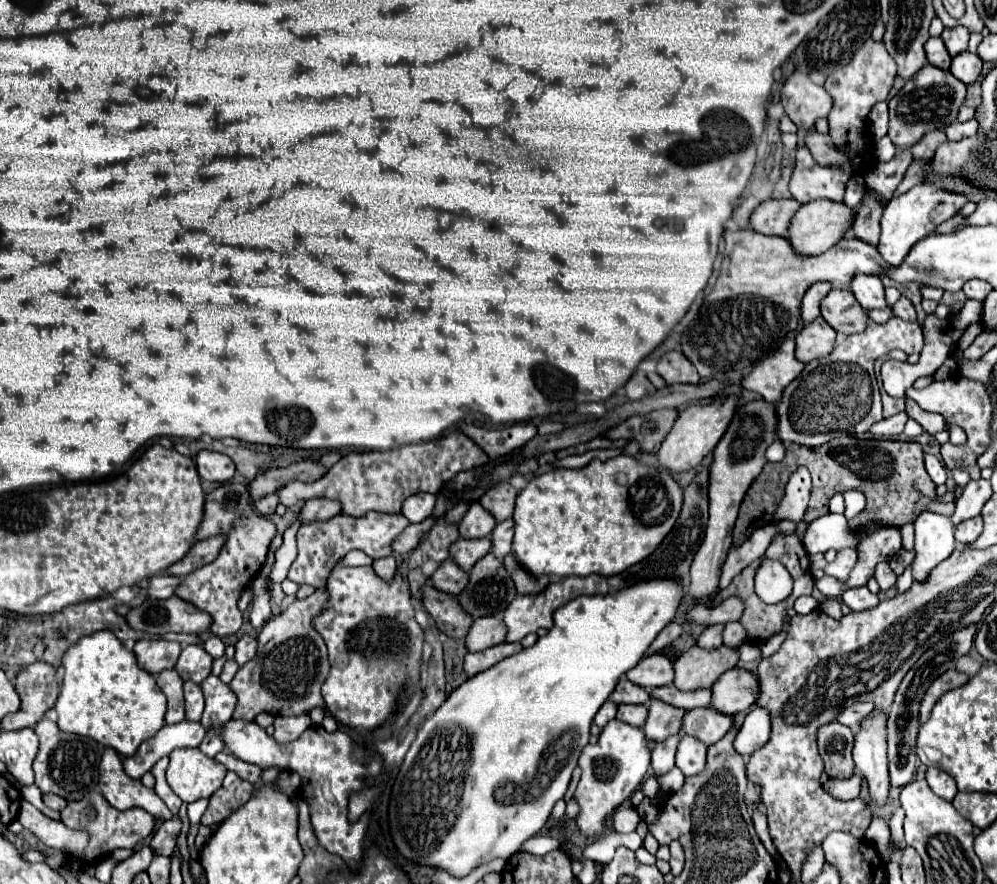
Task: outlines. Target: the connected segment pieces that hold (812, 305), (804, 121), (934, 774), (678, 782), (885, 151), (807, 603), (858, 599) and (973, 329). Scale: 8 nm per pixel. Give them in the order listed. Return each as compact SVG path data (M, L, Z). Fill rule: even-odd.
M817 283L813 287L809 287L809 291L805 293L803 299L803 307L801 307L801 317L803 323L809 325L811 321L815 321L821 315L821 299L831 291L831 283Z
M795 71L781 91L781 103L785 107L785 113L789 119L803 131L813 131L815 121L821 117L827 117L833 99L825 91L825 87L815 85L809 75Z
M927 769L927 783L933 793L937 793L939 797L943 797L947 801L951 801L957 795L955 779L941 769Z
M673 767L673 771L669 771L669 775L663 775L661 779L657 779L659 781L659 785L661 785L661 789L663 791L667 791L667 793L675 793L675 791L679 791L681 787L683 787L683 783L685 783L685 775L681 775L681 771L677 769L677 767Z
M887 135L881 137L881 139L877 141L877 145L875 145L875 157L877 157L879 161L889 161L893 155L895 155L895 147L893 147L891 139L889 139Z
M799 597L799 599L795 601L795 611L801 613L801 615L807 615L807 613L815 611L817 607L819 607L819 603L817 603L813 597Z
M851 587L843 595L843 603L851 607L851 611L865 611L879 605L879 597L873 595L867 587Z
M973 323L969 329L965 329L963 335L961 335L961 341L959 341L961 349L965 349L965 347L967 347L979 333L981 333L981 323Z

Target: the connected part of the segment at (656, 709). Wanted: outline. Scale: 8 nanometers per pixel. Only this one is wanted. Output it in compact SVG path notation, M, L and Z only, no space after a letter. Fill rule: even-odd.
M651 701L649 705L649 717L643 725L643 731L645 731L645 737L649 741L665 741L667 737L675 735L677 731L681 731L681 719L683 719L685 711L673 707L673 705L667 705L667 703L661 703L661 701Z

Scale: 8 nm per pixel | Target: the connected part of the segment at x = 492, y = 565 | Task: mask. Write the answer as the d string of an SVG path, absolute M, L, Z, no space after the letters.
M487 553L469 571L467 587L457 595L459 605L473 619L501 617L507 605L517 597L515 585L503 563Z

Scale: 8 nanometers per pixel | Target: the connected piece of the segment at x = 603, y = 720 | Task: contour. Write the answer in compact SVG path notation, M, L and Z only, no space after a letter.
M605 701L603 707L601 707L601 709L597 711L597 715L595 715L595 723L597 723L599 727L607 725L607 723L615 717L615 711L617 711L617 705L611 703L611 701Z

